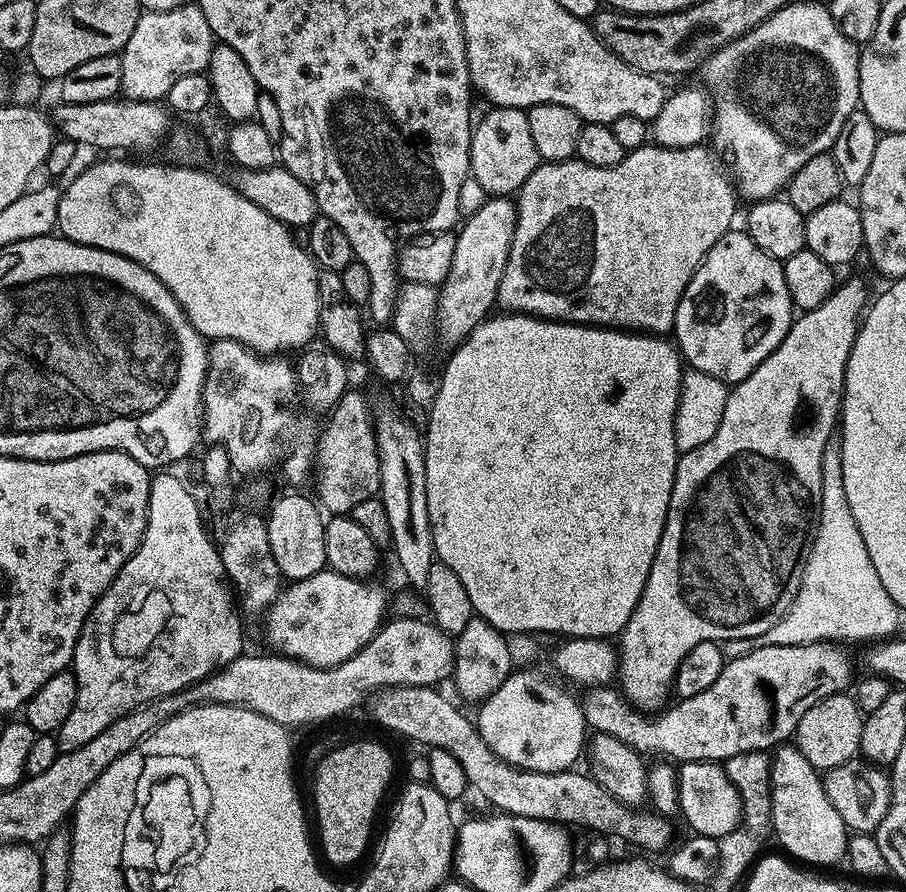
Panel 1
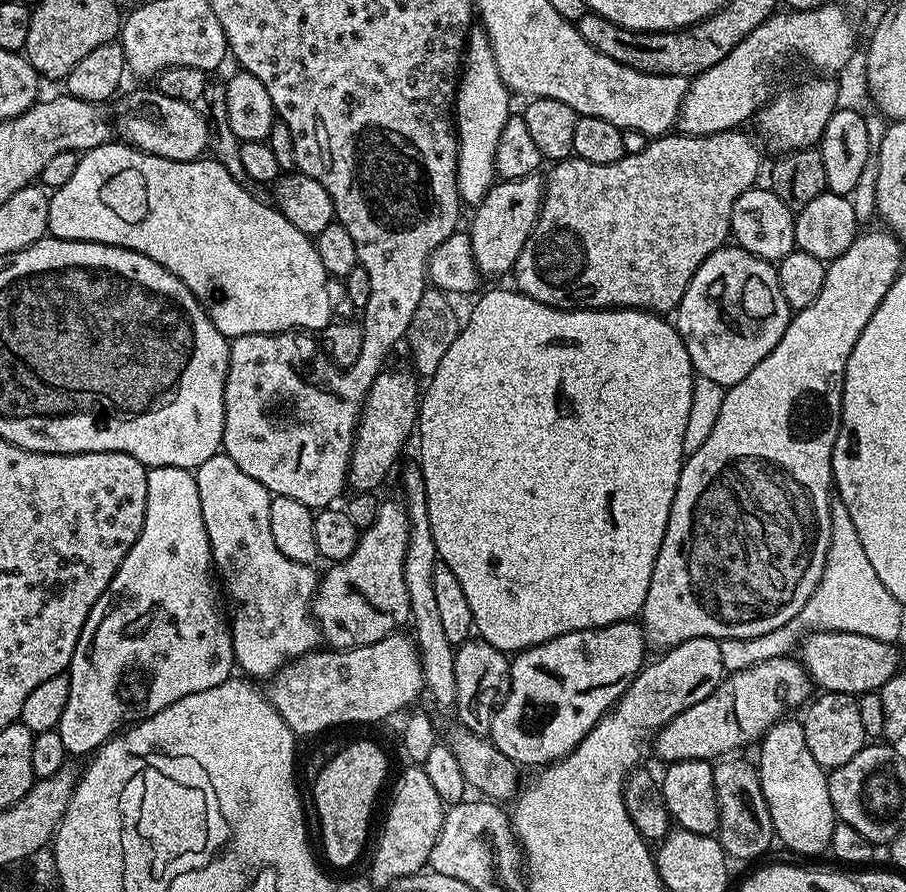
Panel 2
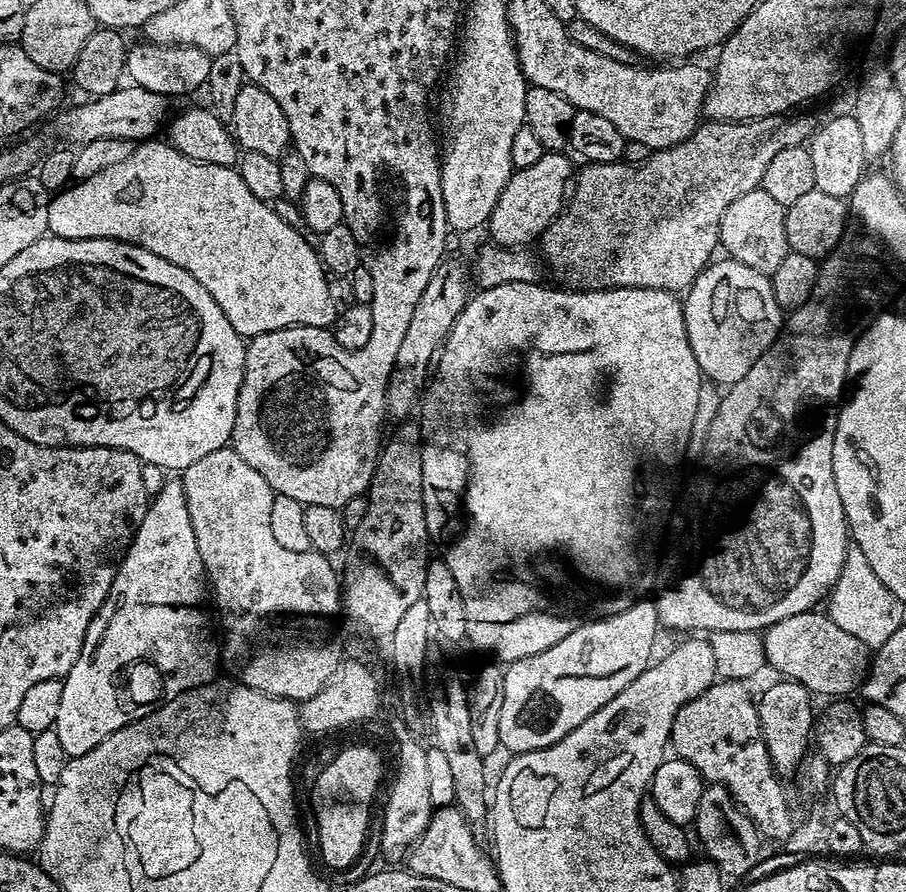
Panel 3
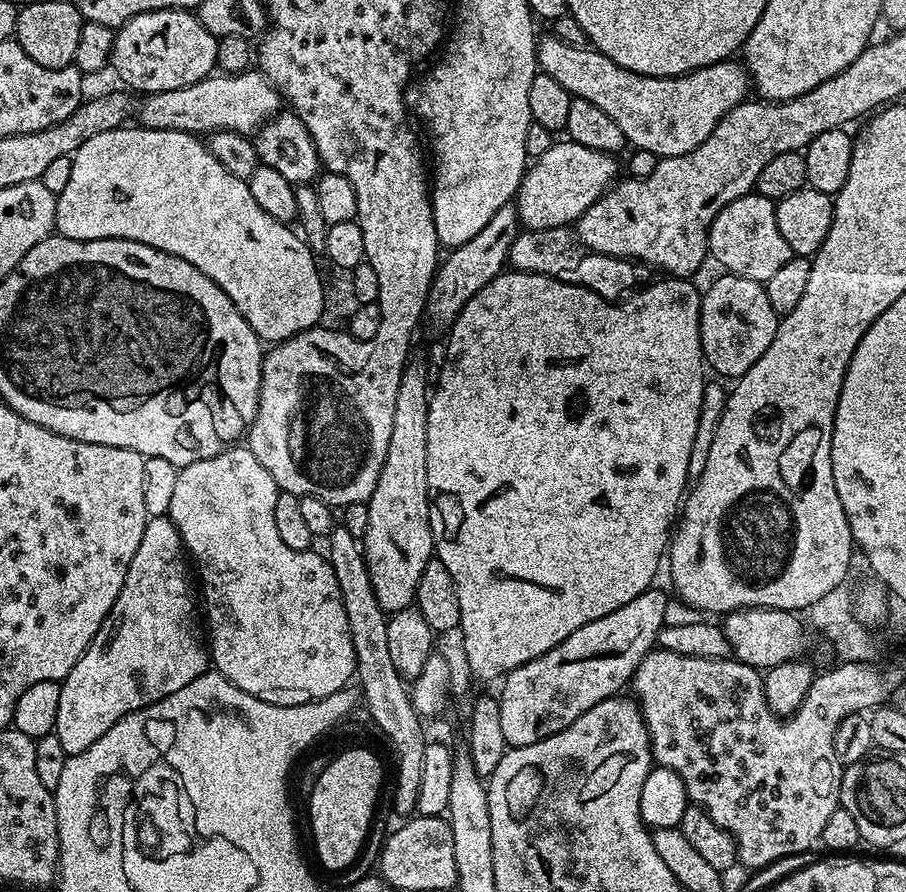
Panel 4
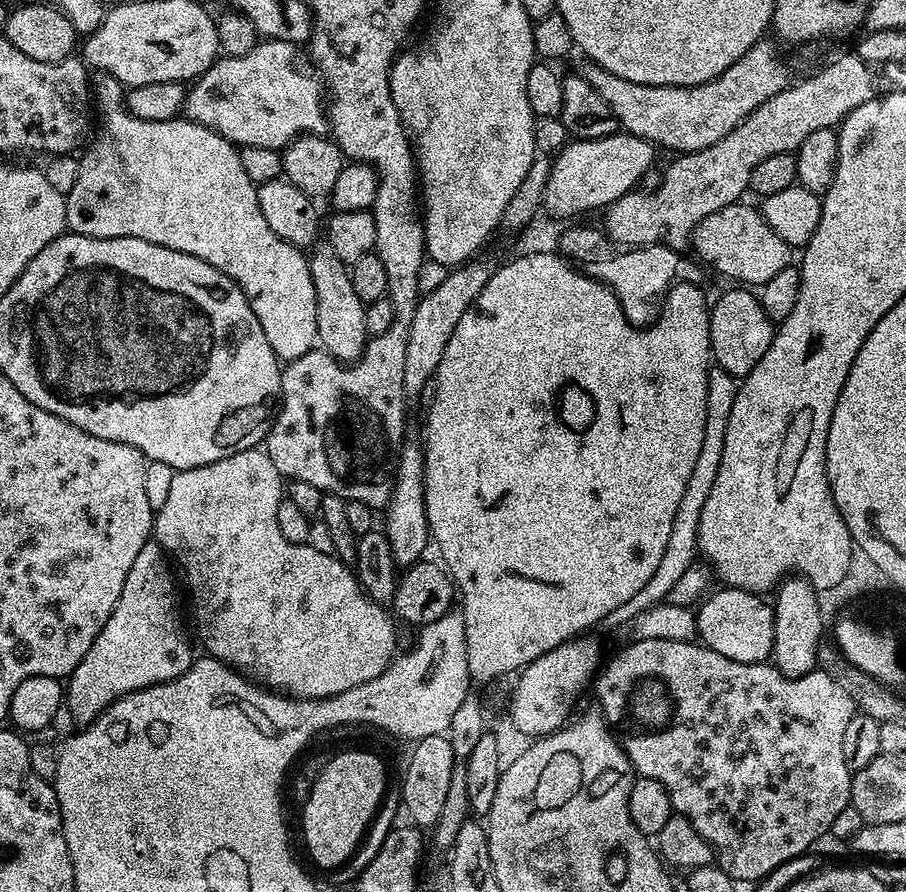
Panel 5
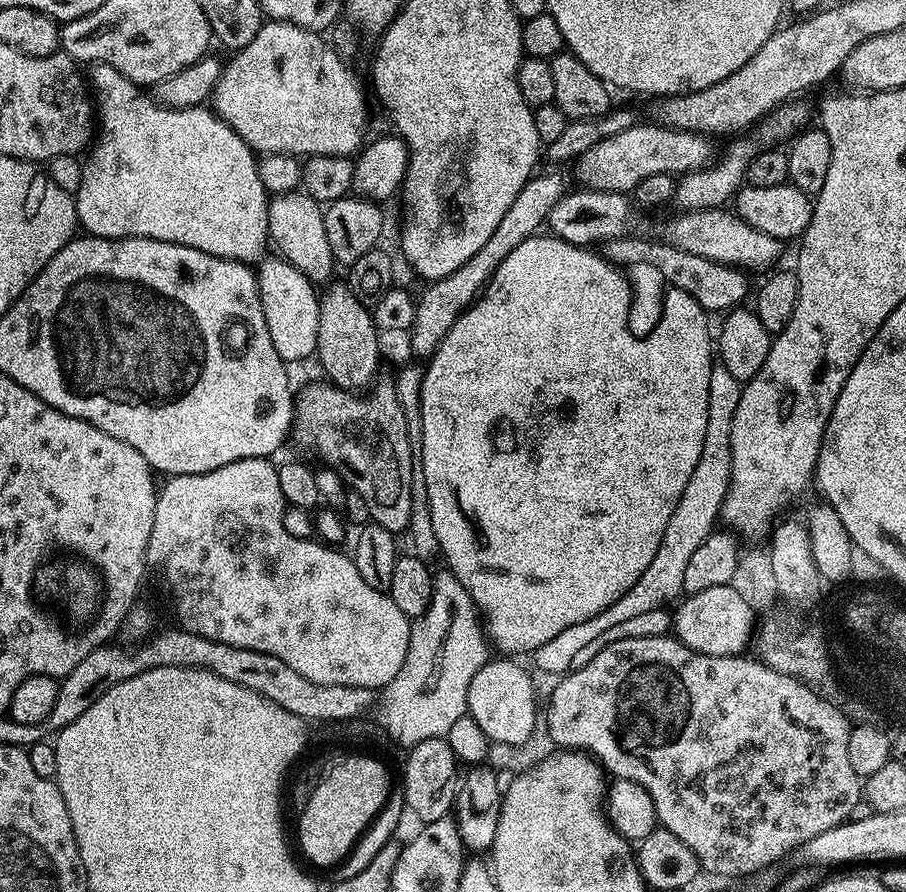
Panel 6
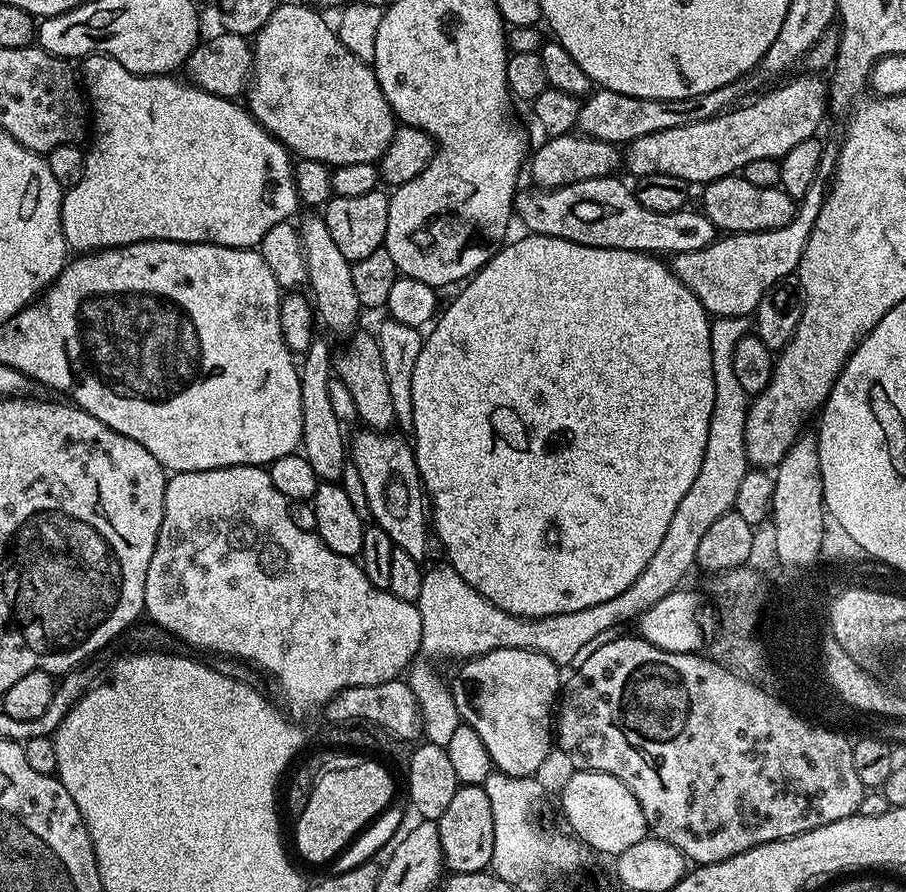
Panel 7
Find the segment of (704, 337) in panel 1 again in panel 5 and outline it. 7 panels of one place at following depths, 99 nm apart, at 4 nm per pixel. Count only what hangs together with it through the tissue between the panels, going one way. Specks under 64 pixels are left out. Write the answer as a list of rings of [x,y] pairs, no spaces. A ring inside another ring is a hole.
[[[732,286],[729,292],[721,294],[710,308],[710,356],[714,361],[715,367],[726,370],[732,376],[743,378],[758,366],[762,354],[772,345],[774,335],[774,322],[762,310],[759,295],[755,291],[749,290],[744,286]]]

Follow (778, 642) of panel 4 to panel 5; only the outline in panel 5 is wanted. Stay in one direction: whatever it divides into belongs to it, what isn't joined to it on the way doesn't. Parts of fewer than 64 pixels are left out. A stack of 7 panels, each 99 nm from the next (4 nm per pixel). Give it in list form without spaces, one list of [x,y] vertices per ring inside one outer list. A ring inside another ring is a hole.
[[[724,586],[719,590],[721,592],[714,594],[712,592],[695,609],[699,643],[722,654],[722,658],[730,658],[734,662],[765,663],[772,655],[772,643],[774,642],[776,614],[773,605],[769,601],[767,604],[764,601],[767,599],[763,595],[747,592],[741,588]]]

